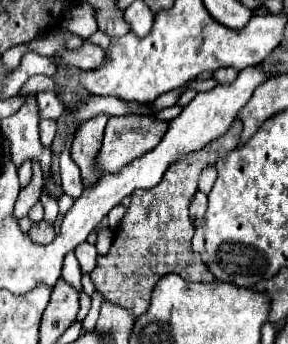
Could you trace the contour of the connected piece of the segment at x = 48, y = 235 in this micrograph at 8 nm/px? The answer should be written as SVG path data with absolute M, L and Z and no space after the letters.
M43 219L29 229L29 237L31 237L31 241L35 241L39 245L47 245L55 239L55 225Z

